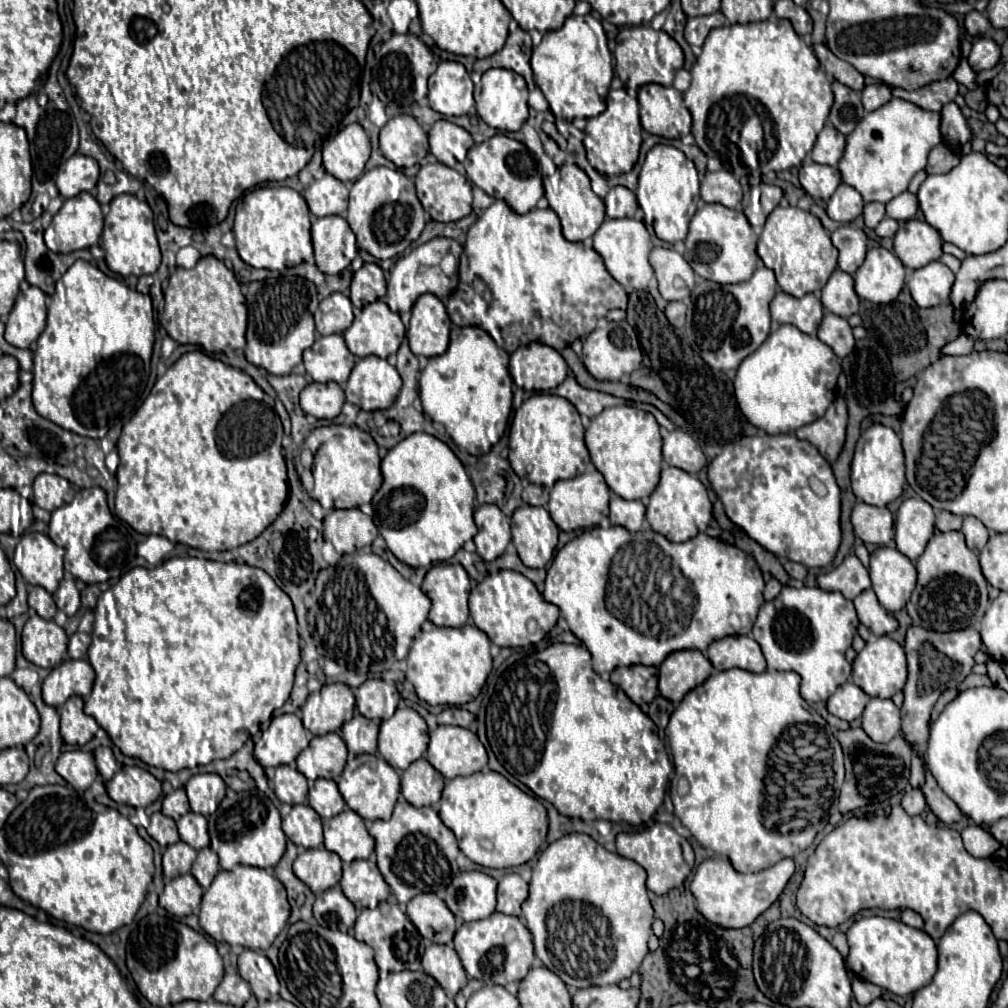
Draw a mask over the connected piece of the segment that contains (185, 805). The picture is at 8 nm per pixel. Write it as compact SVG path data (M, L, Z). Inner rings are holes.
M175 789L173 793L169 793L165 799L163 799L163 809L161 809L167 817L171 819L179 819L183 817L185 813L189 813L189 801L187 801L187 795L185 795L185 789Z

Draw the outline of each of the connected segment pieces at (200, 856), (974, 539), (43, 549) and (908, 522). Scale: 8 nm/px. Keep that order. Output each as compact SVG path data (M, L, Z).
M209 847L201 849L197 853L197 859L193 863L193 869L191 869L191 875L197 879L197 883L207 889L213 881L213 877L219 873L219 861L217 861L217 853Z
M963 517L963 529L961 529L961 533L967 539L967 547L973 549L973 551L981 551L985 547L985 543L987 543L987 529L975 517Z
M27 533L15 549L15 565L23 579L55 593L63 579L63 549L43 533Z
M905 499L895 519L897 549L913 563L925 551L927 541L935 531L933 507L923 499Z

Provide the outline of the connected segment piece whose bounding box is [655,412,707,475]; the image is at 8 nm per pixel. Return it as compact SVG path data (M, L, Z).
M662 412L655 419L659 423L665 463L697 475L707 465L697 441L683 429L676 427Z

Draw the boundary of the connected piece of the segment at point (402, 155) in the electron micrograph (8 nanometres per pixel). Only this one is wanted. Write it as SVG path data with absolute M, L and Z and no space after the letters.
M397 115L389 119L379 133L379 143L383 155L399 169L421 163L429 153L427 133L411 115Z

